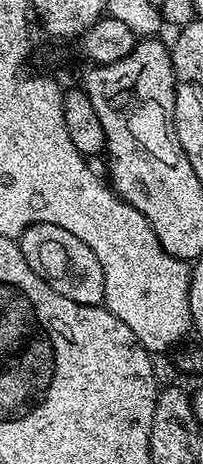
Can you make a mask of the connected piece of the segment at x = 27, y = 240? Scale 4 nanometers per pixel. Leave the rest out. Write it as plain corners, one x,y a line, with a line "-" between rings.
35,222
23,231
18,241
20,251
30,268
37,272
38,276
42,276
60,296
87,306
101,305
105,301
105,273
102,272
102,266
94,252
91,252
78,236
56,224

